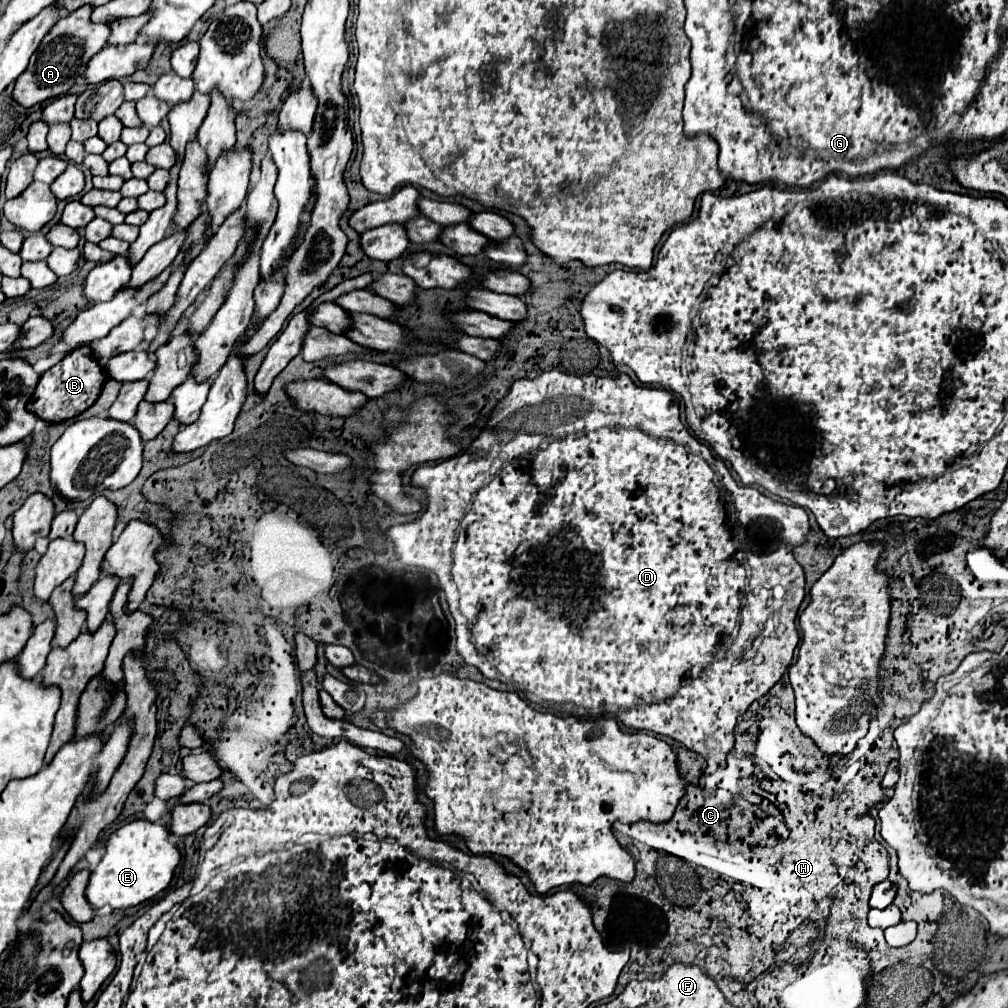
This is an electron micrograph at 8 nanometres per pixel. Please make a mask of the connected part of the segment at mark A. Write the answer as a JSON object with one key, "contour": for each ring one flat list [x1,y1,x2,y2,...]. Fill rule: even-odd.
{"contour":[[83,6,71,12,67,18,61,18,41,40,39,48,29,60,27,70,19,76,13,86,11,98,23,108,31,108,49,98,57,98,67,94,67,90,75,84,77,76,81,76,87,62,105,46,109,36,109,24,93,24,89,22,91,6]]}

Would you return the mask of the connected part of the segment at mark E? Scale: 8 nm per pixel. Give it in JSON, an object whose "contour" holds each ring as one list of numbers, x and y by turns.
{"contour":[[135,820,115,830,107,844,99,864,91,870,91,878,85,888,85,898,93,910,111,906,113,910,125,910,137,906,161,890,165,890,173,878,173,870,179,864,179,850,169,842,167,824,155,824,147,820]]}

